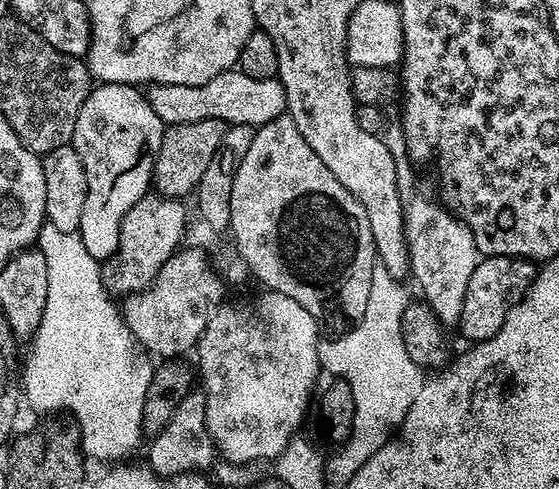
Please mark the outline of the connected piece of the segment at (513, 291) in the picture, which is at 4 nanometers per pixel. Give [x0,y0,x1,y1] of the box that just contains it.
[458,255,537,343]

